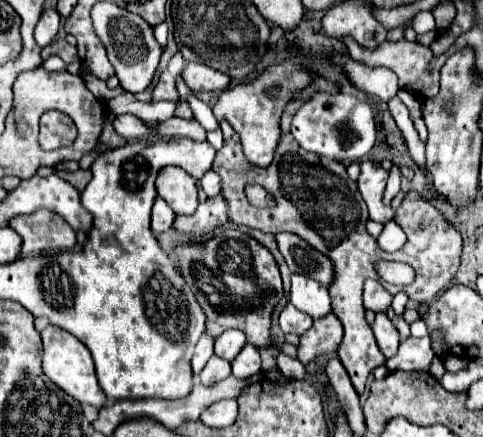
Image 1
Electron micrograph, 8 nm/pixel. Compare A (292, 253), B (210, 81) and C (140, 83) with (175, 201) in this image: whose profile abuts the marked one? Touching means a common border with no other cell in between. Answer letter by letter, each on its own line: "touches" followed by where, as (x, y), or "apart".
A: apart
B: apart
C: apart

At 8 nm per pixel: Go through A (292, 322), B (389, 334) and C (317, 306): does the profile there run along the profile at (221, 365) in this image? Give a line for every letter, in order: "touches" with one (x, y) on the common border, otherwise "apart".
A: apart
B: apart
C: apart

